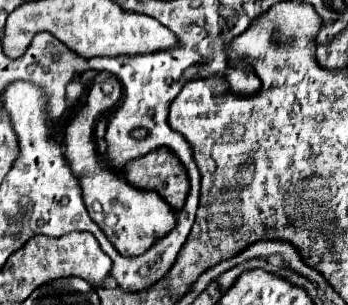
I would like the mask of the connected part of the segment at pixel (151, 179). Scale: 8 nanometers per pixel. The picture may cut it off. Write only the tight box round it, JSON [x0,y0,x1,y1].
[119,147,189,211]

